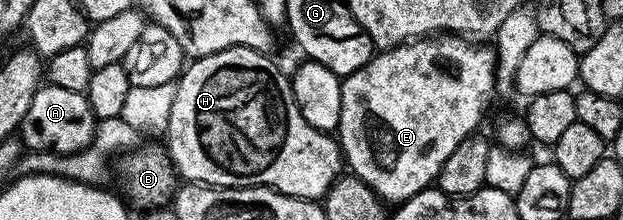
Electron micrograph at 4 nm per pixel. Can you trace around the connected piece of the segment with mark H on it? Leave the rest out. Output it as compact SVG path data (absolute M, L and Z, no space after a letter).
M230 48L229 50L221 50L217 54L192 59L184 67L175 84L175 97L165 131L165 138L167 138L167 140L165 139L165 147L171 154L171 162L175 166L176 173L184 181L209 184L213 188L273 188L286 196L296 196L299 200L318 201L327 195L327 192L331 189L331 183L339 179L344 171L345 161L338 139L330 132L322 132L313 126L309 126L309 122L305 122L305 118L301 118L301 110L291 93L291 81L288 73L286 71L283 73L270 60L271 58L270 55L252 48Z

